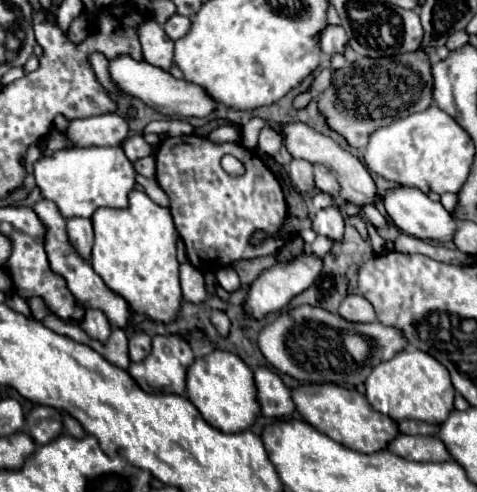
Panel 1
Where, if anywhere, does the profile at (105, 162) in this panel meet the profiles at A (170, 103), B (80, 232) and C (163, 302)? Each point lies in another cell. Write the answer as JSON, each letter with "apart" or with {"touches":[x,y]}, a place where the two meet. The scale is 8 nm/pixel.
{"A":"apart","B":{"touches":[79,216]},"C":{"touches":[114,207]}}

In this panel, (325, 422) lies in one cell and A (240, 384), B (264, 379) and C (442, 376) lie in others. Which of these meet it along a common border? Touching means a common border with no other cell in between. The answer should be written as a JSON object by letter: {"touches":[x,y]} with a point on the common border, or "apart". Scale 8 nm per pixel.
{"A":"apart","B":{"touches":[293,399]},"C":{"touches":[379,411]}}

